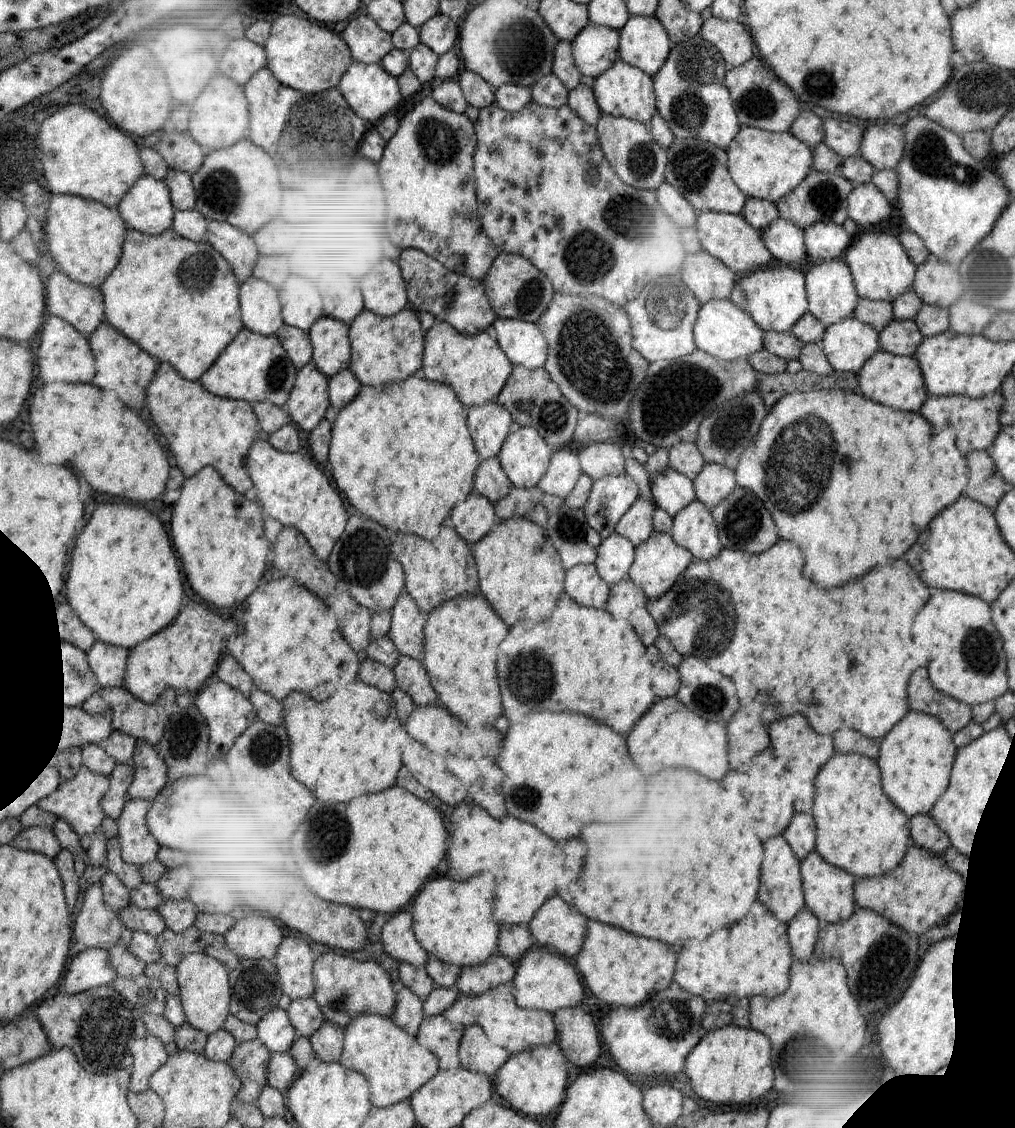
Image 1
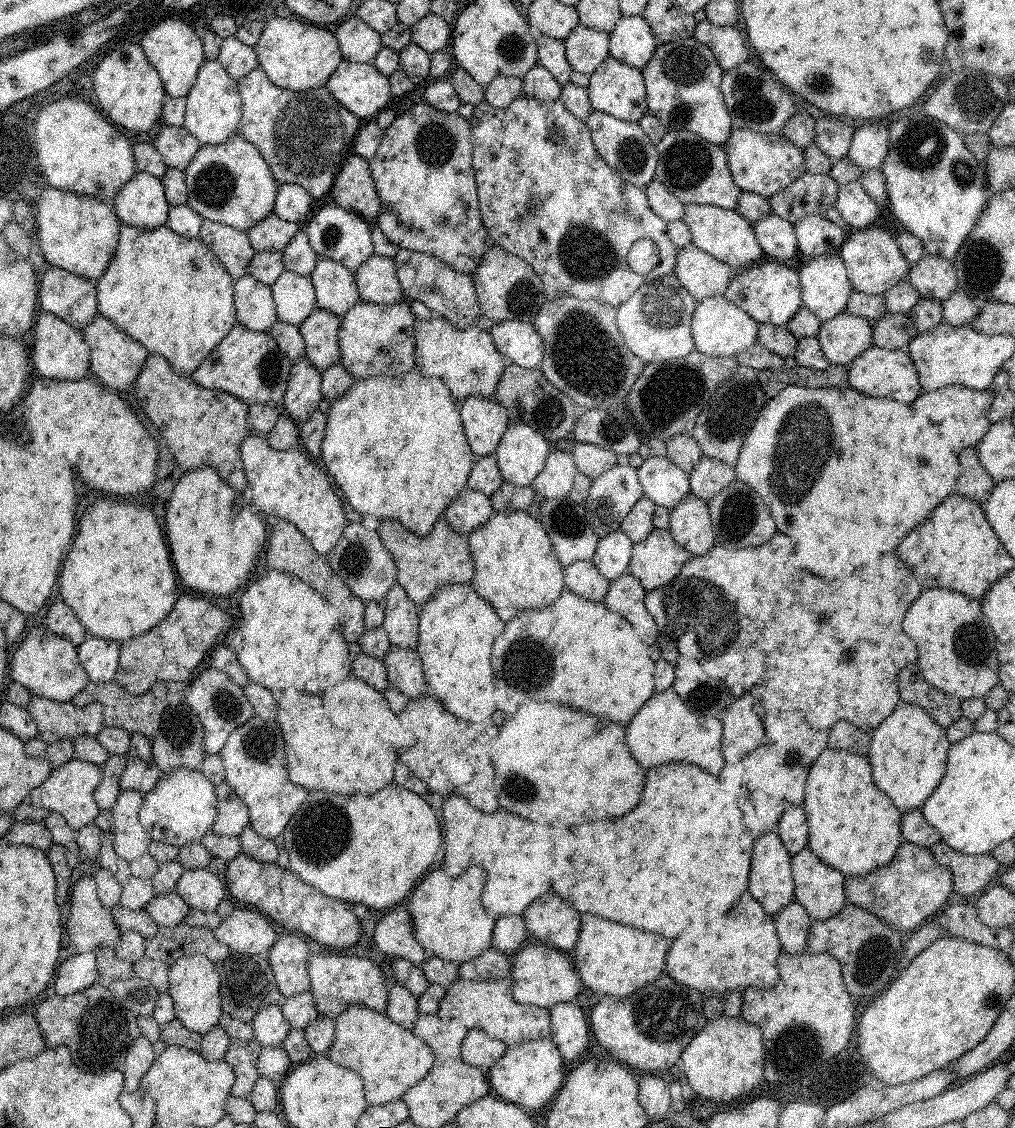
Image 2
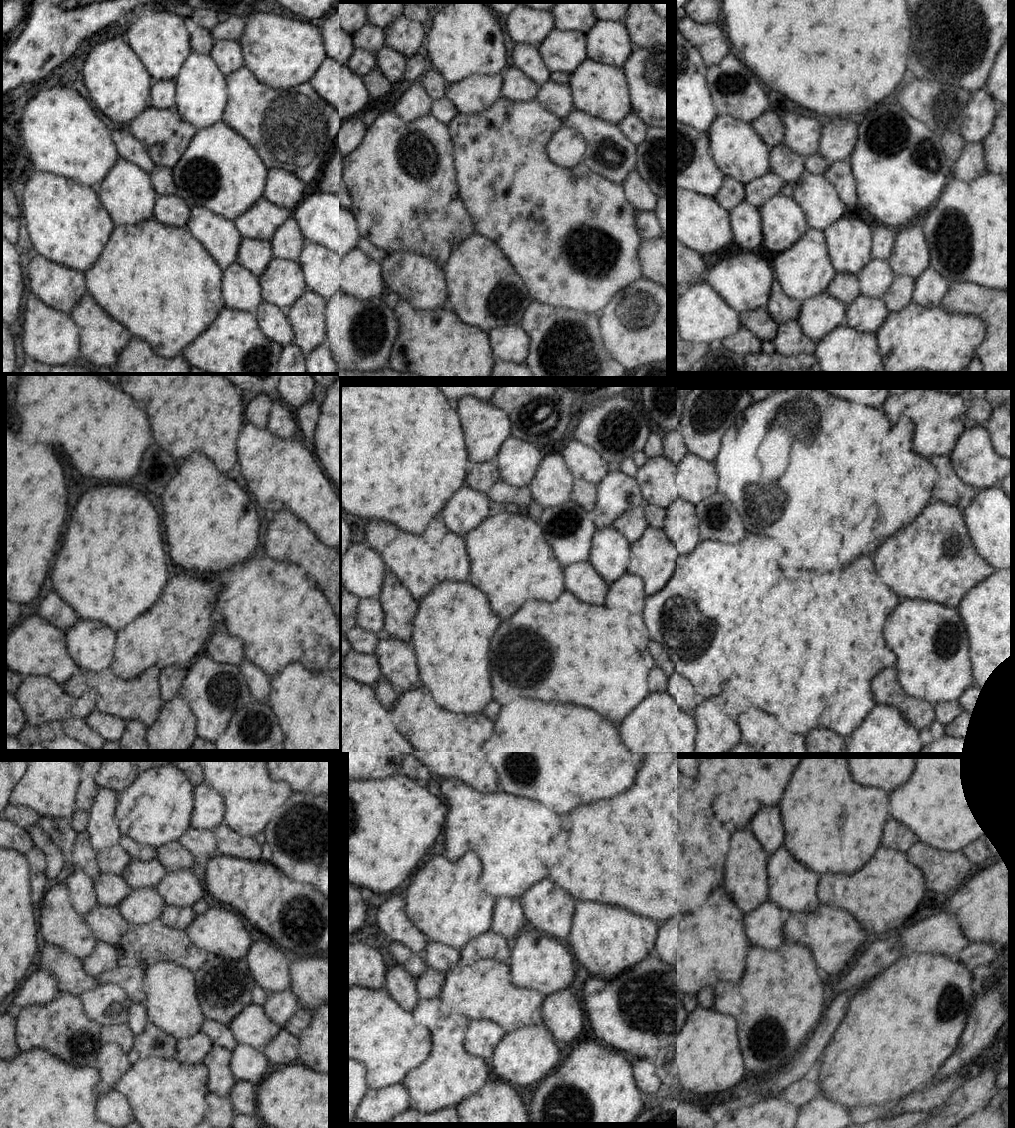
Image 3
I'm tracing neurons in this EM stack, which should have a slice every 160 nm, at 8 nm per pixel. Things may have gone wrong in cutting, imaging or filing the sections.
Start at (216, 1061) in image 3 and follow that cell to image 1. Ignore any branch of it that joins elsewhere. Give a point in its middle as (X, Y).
(249, 1061)

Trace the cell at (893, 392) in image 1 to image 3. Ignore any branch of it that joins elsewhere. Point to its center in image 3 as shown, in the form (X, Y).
(845, 354)

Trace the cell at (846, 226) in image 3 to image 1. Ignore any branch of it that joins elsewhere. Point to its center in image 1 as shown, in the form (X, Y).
(882, 271)

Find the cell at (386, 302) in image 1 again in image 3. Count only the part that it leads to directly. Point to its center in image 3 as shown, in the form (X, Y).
(359, 275)

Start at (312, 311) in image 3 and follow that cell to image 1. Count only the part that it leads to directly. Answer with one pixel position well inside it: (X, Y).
(331, 339)

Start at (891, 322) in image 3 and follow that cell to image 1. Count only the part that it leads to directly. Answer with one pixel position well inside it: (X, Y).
(952, 364)

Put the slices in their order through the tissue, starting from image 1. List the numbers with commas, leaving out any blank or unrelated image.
1, 2, 3

